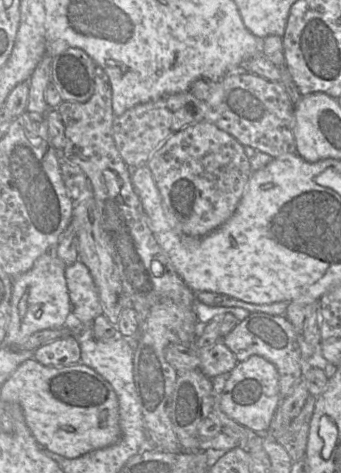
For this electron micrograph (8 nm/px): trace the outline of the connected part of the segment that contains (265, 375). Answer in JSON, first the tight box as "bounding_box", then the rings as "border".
{"bounding_box":[217,355,282,433],"border":[[[253,355],[238,362],[220,394],[217,395],[220,409],[231,419],[257,433],[268,433],[271,420],[282,401],[279,393],[279,374],[271,362]]]}

